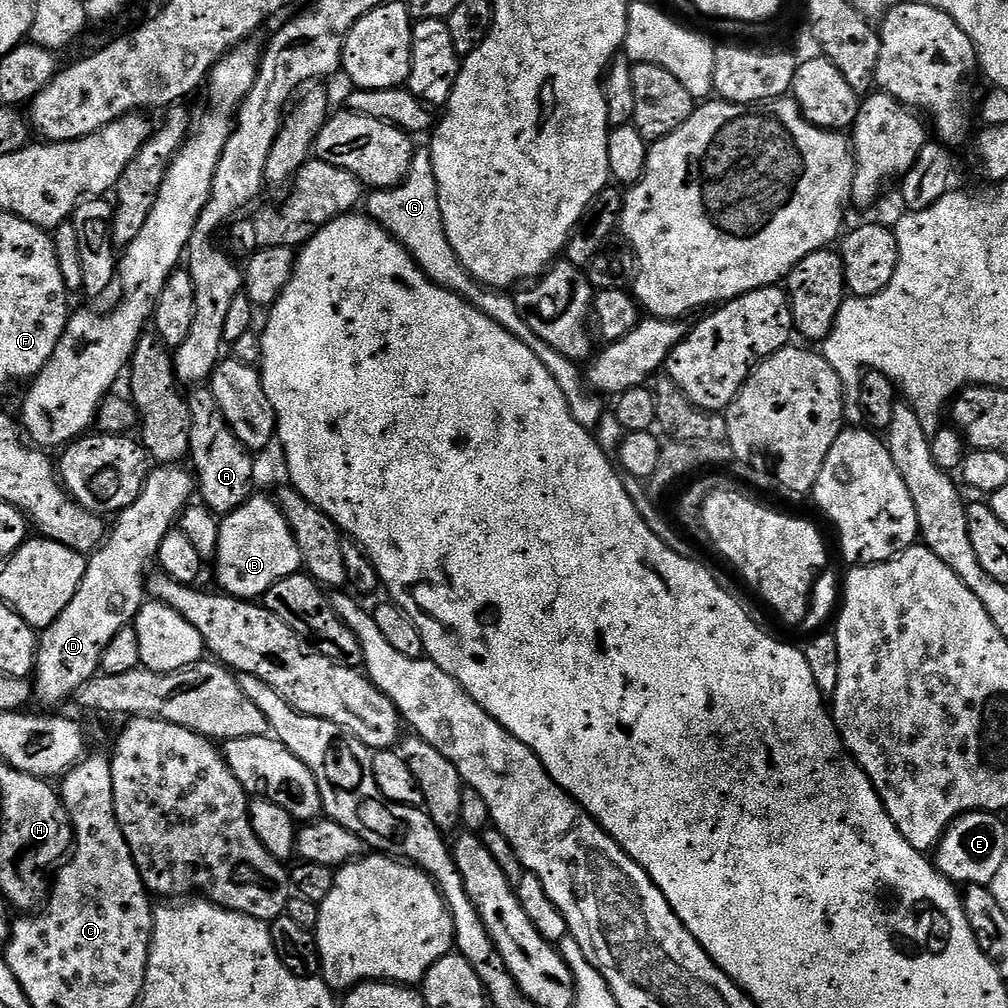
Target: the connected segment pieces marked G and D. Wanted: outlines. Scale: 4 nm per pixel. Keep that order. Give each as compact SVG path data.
M416 151L412 155L412 165L408 171L408 177L395 188L373 191L367 197L367 204L367 215L371 216L376 223L381 224L412 255L416 265L434 283L443 288L449 288L450 291L464 297L478 310L482 310L482 314L486 314L510 334L514 334L514 338L526 342L526 346L530 346L530 350L534 350L534 354L538 354L538 358L542 358L546 370L550 370L550 374L556 379L558 386L562 386L562 394L568 399L570 414L574 418L574 422L578 422L578 426L589 430L594 430L599 426L606 414L603 404L605 401L603 399L600 399L601 401L591 400L588 397L590 388L586 383L586 376L581 365L575 360L568 360L562 354L558 354L558 350L554 350L554 346L542 342L542 338L538 338L538 334L534 334L534 330L530 330L530 326L526 322L522 322L522 314L518 314L518 306L511 295L500 290L485 290L461 266L460 260L454 254L454 250L446 238L446 230L438 206L438 182L434 178L431 151Z
M180 464L153 467L142 486L142 494L138 494L134 503L121 510L115 517L116 525L113 528L111 525L103 544L87 557L86 574L74 598L70 598L70 606L66 606L66 610L62 610L62 614L54 618L49 628L39 633L34 669L34 696L37 701L60 704L67 696L68 699L75 697L76 691L90 677L100 672L100 655L106 646L110 646L110 638L114 638L114 634L118 634L122 626L135 621L140 607L146 602L146 577L150 572L148 563L156 560L162 538L166 538L166 534L173 531L180 513L188 507L194 496L194 476L185 468Z

